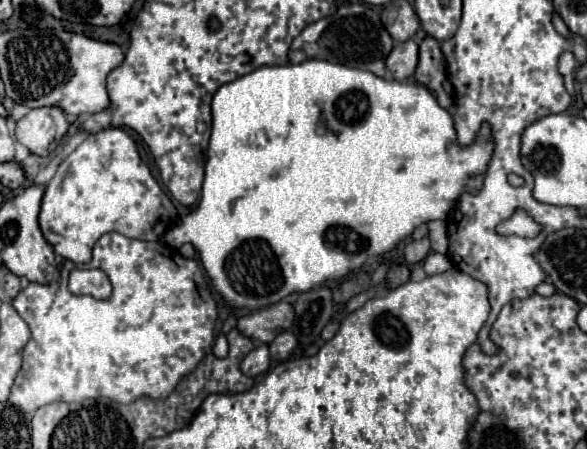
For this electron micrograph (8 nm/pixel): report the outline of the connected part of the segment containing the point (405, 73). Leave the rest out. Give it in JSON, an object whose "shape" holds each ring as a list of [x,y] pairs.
{"shape":[[[413,39],[405,43],[395,43],[391,55],[387,57],[387,69],[397,81],[403,81],[415,73],[419,61],[419,47]]]}

